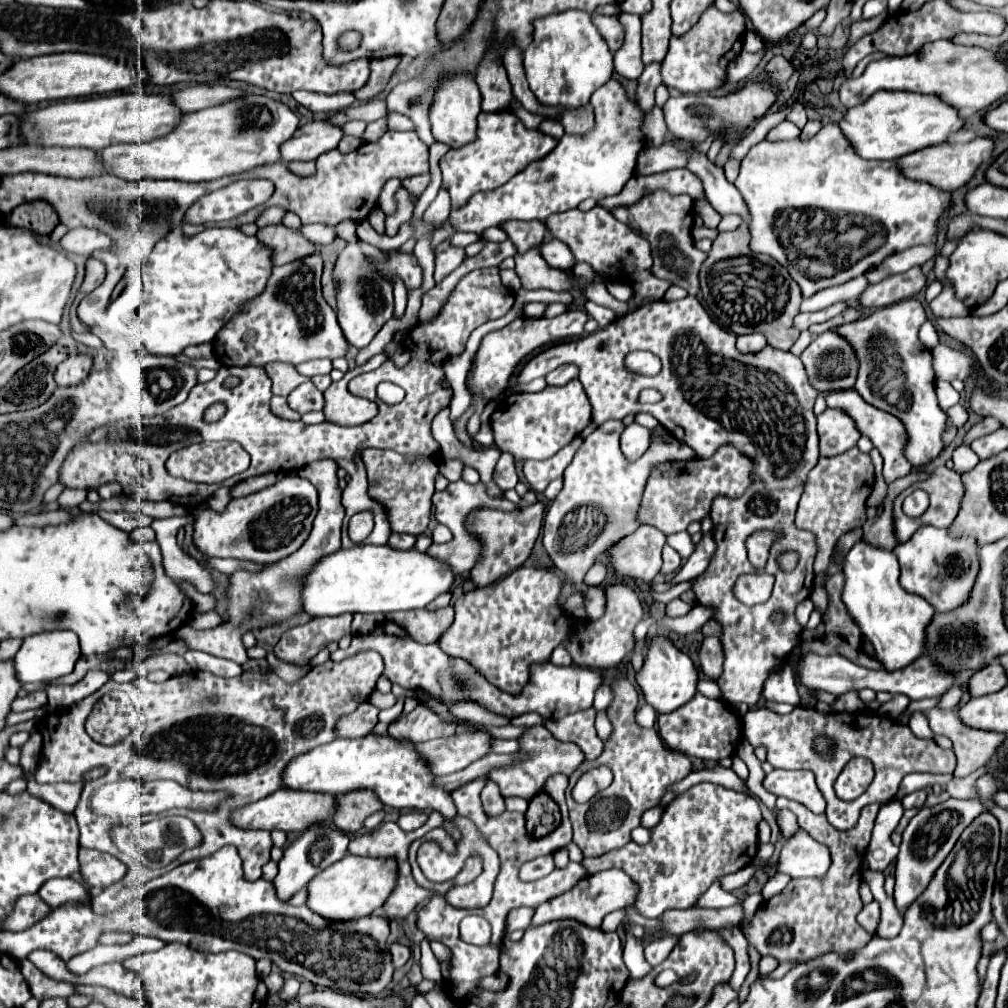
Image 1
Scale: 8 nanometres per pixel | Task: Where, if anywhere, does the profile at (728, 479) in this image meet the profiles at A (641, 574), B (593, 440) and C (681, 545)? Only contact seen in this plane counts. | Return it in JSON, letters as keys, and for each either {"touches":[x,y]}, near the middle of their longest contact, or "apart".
{"A":{"touches":[656,528]},"B":{"touches":[647,479]},"C":{"touches":[676,532]}}

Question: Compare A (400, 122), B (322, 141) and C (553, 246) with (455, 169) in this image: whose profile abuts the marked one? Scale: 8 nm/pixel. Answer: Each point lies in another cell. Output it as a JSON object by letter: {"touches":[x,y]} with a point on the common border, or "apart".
{"A":"apart","B":"apart","C":"apart"}

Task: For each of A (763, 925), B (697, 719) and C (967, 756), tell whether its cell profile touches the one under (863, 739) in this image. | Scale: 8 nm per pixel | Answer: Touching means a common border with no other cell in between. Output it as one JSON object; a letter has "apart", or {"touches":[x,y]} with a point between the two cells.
{"A":{"touches":[855,819]},"B":{"touches":[742,726]},"C":{"touches":[956,760]}}

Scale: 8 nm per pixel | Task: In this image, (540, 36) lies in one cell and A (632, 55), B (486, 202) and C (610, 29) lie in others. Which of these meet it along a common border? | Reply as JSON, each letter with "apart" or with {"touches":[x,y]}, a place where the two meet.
{"A":{"touches":[612,62]},"B":{"touches":[598,88]},"C":{"touches":[601,35]}}

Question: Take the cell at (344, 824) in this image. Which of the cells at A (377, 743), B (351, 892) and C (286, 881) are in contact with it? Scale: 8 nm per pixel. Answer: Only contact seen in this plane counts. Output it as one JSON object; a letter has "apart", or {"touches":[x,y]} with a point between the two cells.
{"A":{"touches":[363,789]},"B":"apart","C":{"touches":[338,828]}}

